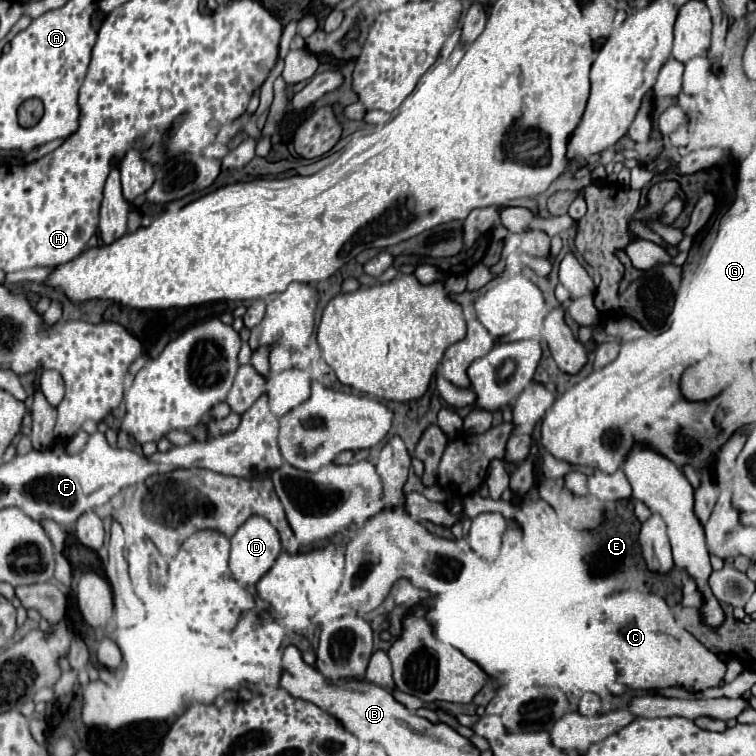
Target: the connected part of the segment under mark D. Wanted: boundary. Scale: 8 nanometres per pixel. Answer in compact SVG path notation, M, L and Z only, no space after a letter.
M262 516L248 518L230 538L230 570L242 586L254 586L282 552L280 536Z

